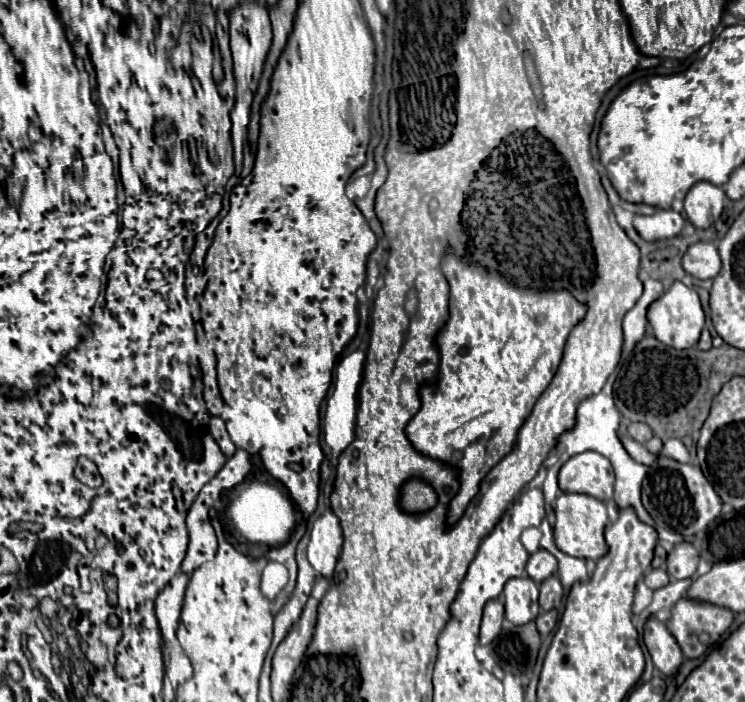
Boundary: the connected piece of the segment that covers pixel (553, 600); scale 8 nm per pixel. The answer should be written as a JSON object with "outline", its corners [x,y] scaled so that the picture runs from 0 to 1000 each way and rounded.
{"outline":[[[738,821],[736,826],[730,826],[725,832],[725,866],[728,869],[741,869],[749,866],[754,858],[754,832],[749,826],[749,821]]]}

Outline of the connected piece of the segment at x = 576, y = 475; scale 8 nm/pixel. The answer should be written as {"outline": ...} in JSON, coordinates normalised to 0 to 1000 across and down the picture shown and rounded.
{"outline":[[[781,644],[752,667],[749,689],[754,701],[779,701],[816,715],[824,704],[824,670],[808,647]]]}

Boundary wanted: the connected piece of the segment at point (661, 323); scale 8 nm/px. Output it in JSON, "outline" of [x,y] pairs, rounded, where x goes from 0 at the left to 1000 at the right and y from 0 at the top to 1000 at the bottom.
{"outline":[[[905,402],[897,410],[897,416],[891,416],[878,433],[872,433],[870,459],[875,462],[875,467],[881,473],[881,481],[889,490],[902,493],[907,499],[923,499],[923,496],[934,496],[937,493],[937,484],[940,484],[948,450],[945,450],[945,442],[940,436],[937,419],[929,410],[923,410],[921,405]]]}

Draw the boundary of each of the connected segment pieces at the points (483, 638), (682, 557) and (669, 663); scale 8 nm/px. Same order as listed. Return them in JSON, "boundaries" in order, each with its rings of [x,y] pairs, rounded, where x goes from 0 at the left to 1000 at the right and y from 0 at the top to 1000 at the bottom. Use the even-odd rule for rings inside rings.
{"boundaries":[[[[658,855],[650,866],[650,880],[647,880],[647,895],[644,895],[644,917],[655,920],[674,897],[674,883],[677,883],[677,860],[671,855]]],[[[910,775],[905,783],[897,789],[897,818],[905,826],[918,826],[929,823],[937,812],[937,783],[929,775]]],[[[878,877],[864,892],[864,917],[878,940],[878,949],[891,963],[905,963],[913,954],[918,943],[915,926],[905,912],[905,906],[897,900],[897,895]]]]}

